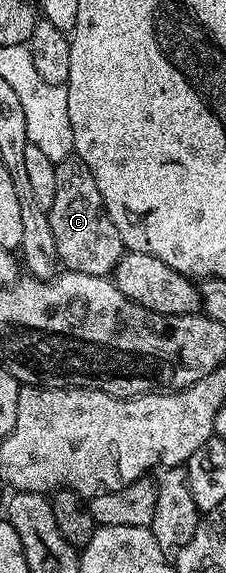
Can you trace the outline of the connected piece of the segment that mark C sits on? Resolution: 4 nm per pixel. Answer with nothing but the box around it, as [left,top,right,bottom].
[49,157,127,276]

